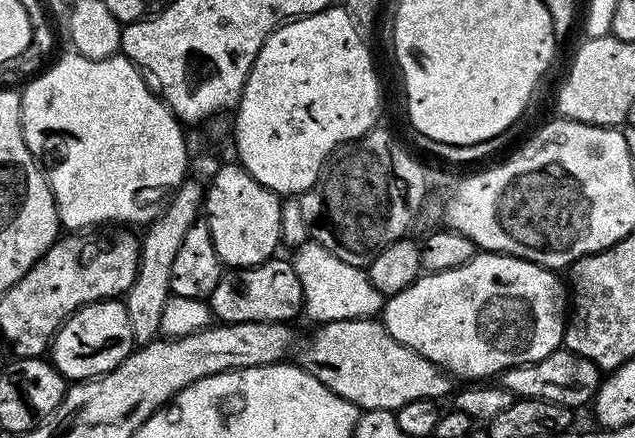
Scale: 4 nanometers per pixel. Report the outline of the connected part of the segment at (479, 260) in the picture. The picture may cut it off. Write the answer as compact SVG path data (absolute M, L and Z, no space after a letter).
M477 253L472 260L446 273L421 274L402 293L387 296L382 308L384 328L402 345L422 353L457 380L488 381L506 369L542 361L563 344L566 287L555 270L513 255Z

